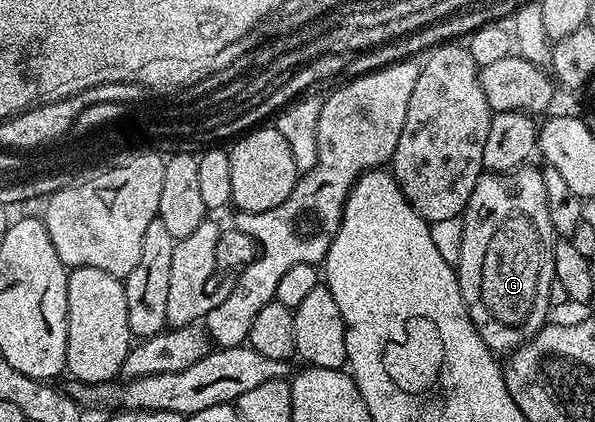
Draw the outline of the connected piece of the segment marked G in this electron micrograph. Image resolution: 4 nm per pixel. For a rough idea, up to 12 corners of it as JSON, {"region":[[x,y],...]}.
{"region":[[542,169],[484,172],[461,296],[491,351],[548,321],[557,235]]}

